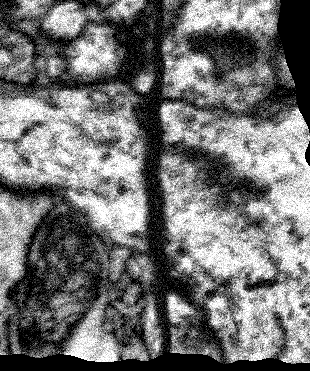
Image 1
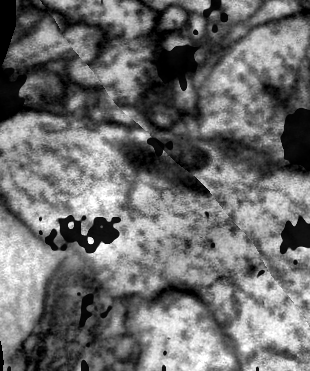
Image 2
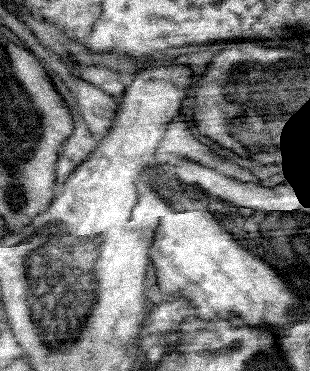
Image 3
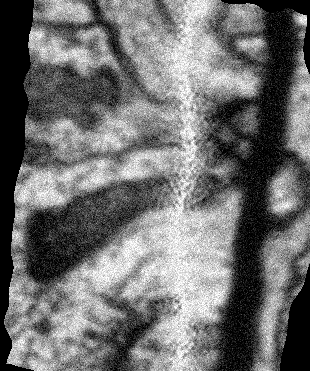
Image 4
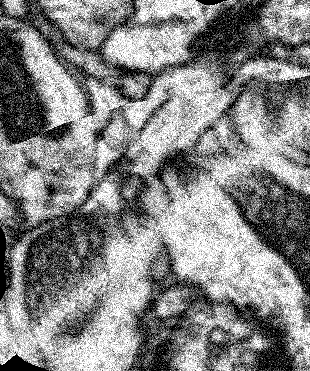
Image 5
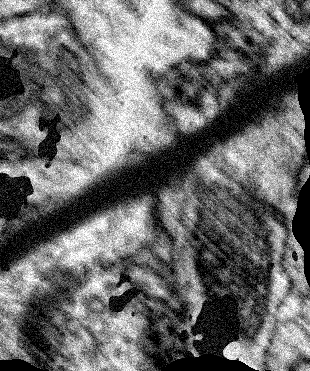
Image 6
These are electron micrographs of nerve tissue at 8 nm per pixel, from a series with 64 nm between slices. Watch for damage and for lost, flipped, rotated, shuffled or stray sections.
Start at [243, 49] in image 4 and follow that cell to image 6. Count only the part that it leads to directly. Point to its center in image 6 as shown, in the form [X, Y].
[198, 4]

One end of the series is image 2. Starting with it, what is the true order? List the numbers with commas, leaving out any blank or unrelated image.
2, 1, 4, 6, 5, 3

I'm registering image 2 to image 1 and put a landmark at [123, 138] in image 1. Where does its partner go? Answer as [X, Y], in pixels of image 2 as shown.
[144, 186]

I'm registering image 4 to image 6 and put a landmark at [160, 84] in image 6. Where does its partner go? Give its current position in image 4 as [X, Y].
[220, 108]

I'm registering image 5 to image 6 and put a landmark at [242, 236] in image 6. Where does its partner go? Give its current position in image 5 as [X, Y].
[59, 267]

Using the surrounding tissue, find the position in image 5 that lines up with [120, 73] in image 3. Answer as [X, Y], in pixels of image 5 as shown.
[140, 77]

